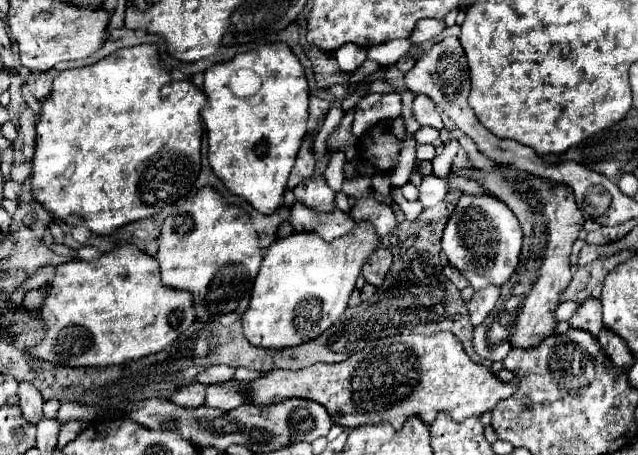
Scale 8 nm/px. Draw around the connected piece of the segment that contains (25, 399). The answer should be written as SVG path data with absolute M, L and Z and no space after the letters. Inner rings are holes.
M23 384L23 386L19 386L17 396L19 396L19 408L23 412L23 418L29 424L37 424L43 418L43 412L41 412L43 398L41 398L39 390L35 390L35 386L31 386L31 384Z

